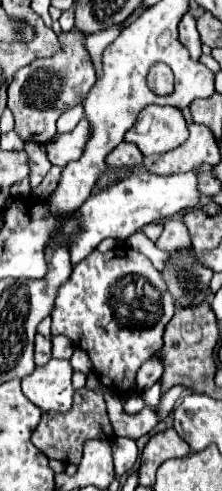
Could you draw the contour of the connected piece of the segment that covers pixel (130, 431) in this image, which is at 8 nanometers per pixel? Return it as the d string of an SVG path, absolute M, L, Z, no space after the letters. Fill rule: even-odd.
M104 390L104 398L108 404L108 418L114 428L114 436L138 440L144 434L148 434L158 422L154 408L150 408L150 406L142 408L138 414L126 414L120 398L116 394L112 394L110 390Z

